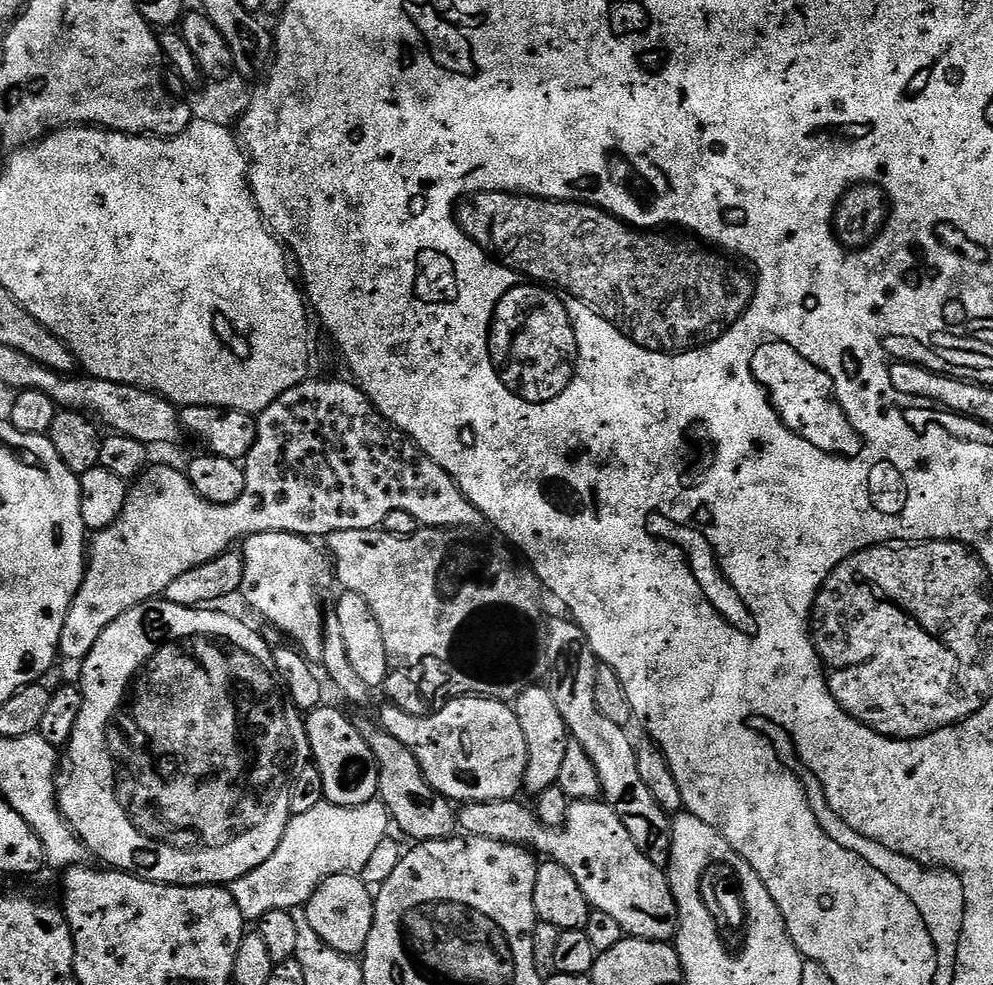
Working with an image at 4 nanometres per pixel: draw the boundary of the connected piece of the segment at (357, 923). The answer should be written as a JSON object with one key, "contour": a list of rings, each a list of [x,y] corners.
{"contour":[[[338,874],[320,881],[318,890],[308,900],[306,911],[310,918],[310,926],[314,926],[314,934],[326,942],[334,950],[353,958],[363,953],[374,918],[374,896],[356,874]]]}

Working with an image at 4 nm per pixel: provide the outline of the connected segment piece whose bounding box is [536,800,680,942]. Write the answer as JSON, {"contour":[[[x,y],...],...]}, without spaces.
{"contour":[[[573,800],[568,805],[568,816],[561,827],[540,826],[537,829],[537,846],[548,855],[545,857],[551,863],[566,866],[566,870],[574,874],[578,886],[582,886],[582,894],[586,894],[588,903],[595,911],[611,914],[629,937],[667,942],[675,937],[676,930],[680,927],[680,915],[667,871],[654,866],[654,862],[650,862],[650,858],[646,858],[646,854],[642,854],[642,850],[634,846],[630,830],[622,826],[622,818],[618,818],[618,814],[608,803],[600,800]]]}

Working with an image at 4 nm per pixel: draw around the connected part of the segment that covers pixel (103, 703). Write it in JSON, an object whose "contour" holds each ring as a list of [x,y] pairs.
{"contour":[[[157,598],[155,600],[147,600],[145,604],[134,606],[130,610],[126,610],[126,614],[122,614],[122,618],[118,618],[114,622],[110,622],[110,626],[106,626],[106,630],[102,630],[102,634],[98,638],[98,642],[94,642],[94,650],[90,650],[90,654],[82,662],[84,668],[84,677],[78,680],[78,687],[83,693],[84,701],[82,702],[81,712],[78,714],[77,724],[74,726],[73,736],[69,738],[66,745],[68,757],[63,757],[62,767],[58,772],[58,779],[55,781],[55,787],[58,793],[59,808],[61,814],[68,821],[69,826],[76,832],[85,847],[89,849],[91,855],[99,861],[101,865],[107,866],[112,870],[122,872],[131,872],[134,876],[140,876],[144,880],[150,882],[158,882],[159,884],[177,884],[178,886],[186,886],[187,888],[197,888],[198,886],[206,886],[207,884],[218,884],[221,886],[231,886],[238,878],[242,878],[246,874],[250,874],[250,870],[254,870],[258,866],[262,866],[262,862],[266,862],[266,858],[270,858],[270,854],[274,854],[274,850],[278,850],[278,844],[282,842],[284,831],[292,816],[290,810],[290,790],[292,789],[292,780],[297,772],[309,763],[312,755],[312,748],[308,745],[308,729],[306,727],[305,717],[299,708],[288,698],[288,693],[284,687],[284,681],[281,680],[276,663],[272,657],[273,649],[266,643],[263,635],[259,631],[255,632],[248,624],[243,624],[236,616],[227,616],[224,612],[212,612],[211,607],[201,606],[199,608],[187,608],[186,606],[178,606],[174,602],[170,602],[166,598]]]}

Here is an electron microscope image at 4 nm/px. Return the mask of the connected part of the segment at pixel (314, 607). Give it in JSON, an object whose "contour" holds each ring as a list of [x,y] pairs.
{"contour":[[[267,532],[249,536],[242,544],[244,558],[244,581],[239,595],[277,632],[288,636],[293,645],[308,657],[309,661],[320,662],[323,658],[324,633],[326,617],[320,609],[320,571],[324,568],[324,560],[315,548],[311,539],[285,532]]]}

